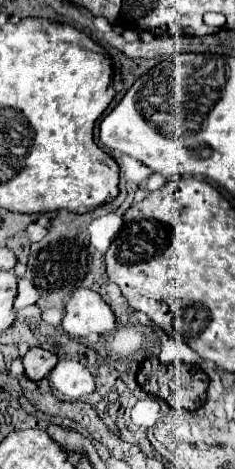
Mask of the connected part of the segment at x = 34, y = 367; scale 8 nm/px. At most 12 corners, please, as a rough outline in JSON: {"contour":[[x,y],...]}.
{"contour":[[32,347],[22,361],[32,381],[48,377],[58,357]]}

